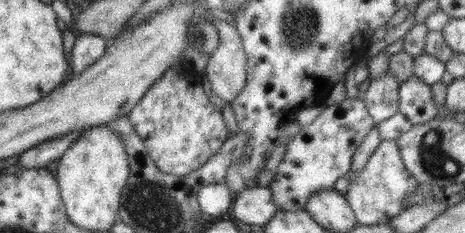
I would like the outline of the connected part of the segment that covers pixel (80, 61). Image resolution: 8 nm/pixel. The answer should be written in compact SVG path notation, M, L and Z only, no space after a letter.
M86 33L79 35L70 49L69 65L74 74L84 71L101 55L104 55L109 41L96 34Z

